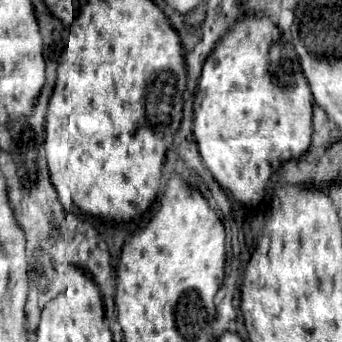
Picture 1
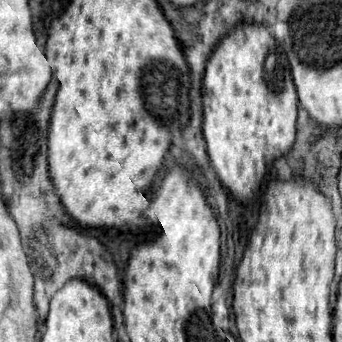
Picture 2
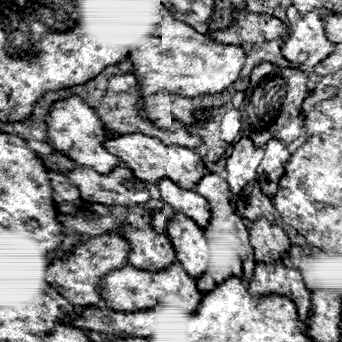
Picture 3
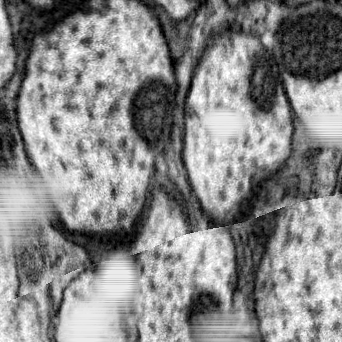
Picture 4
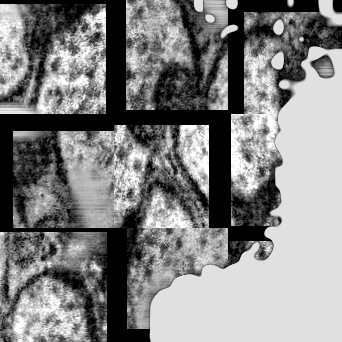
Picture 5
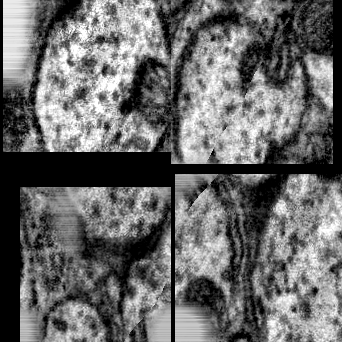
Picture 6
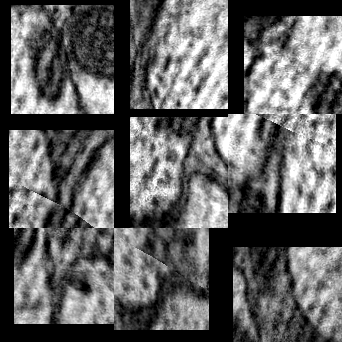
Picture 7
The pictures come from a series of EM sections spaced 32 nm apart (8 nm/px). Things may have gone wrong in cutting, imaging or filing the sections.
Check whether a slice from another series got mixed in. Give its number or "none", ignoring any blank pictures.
3

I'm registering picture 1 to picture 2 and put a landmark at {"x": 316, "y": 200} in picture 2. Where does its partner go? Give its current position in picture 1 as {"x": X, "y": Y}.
{"x": 323, "y": 202}

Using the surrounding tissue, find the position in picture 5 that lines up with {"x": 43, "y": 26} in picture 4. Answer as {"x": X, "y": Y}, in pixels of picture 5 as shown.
{"x": 59, "y": 26}

